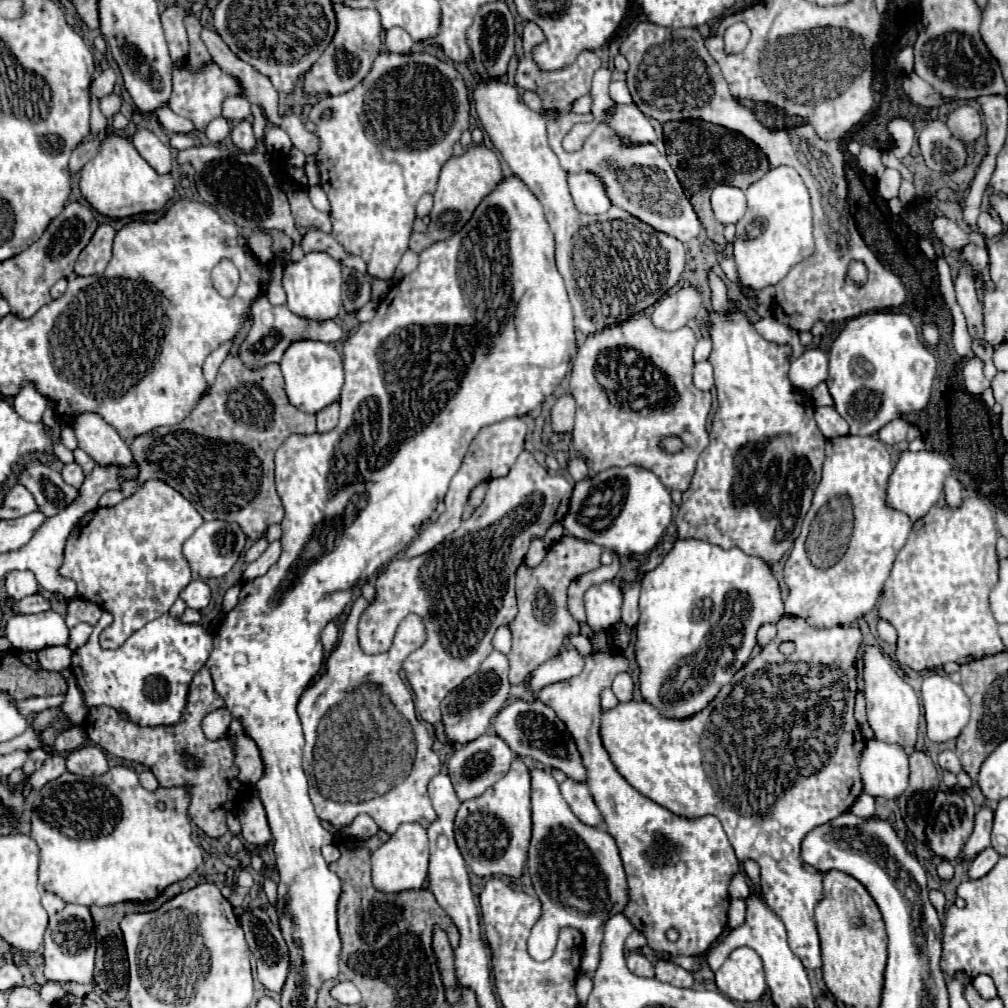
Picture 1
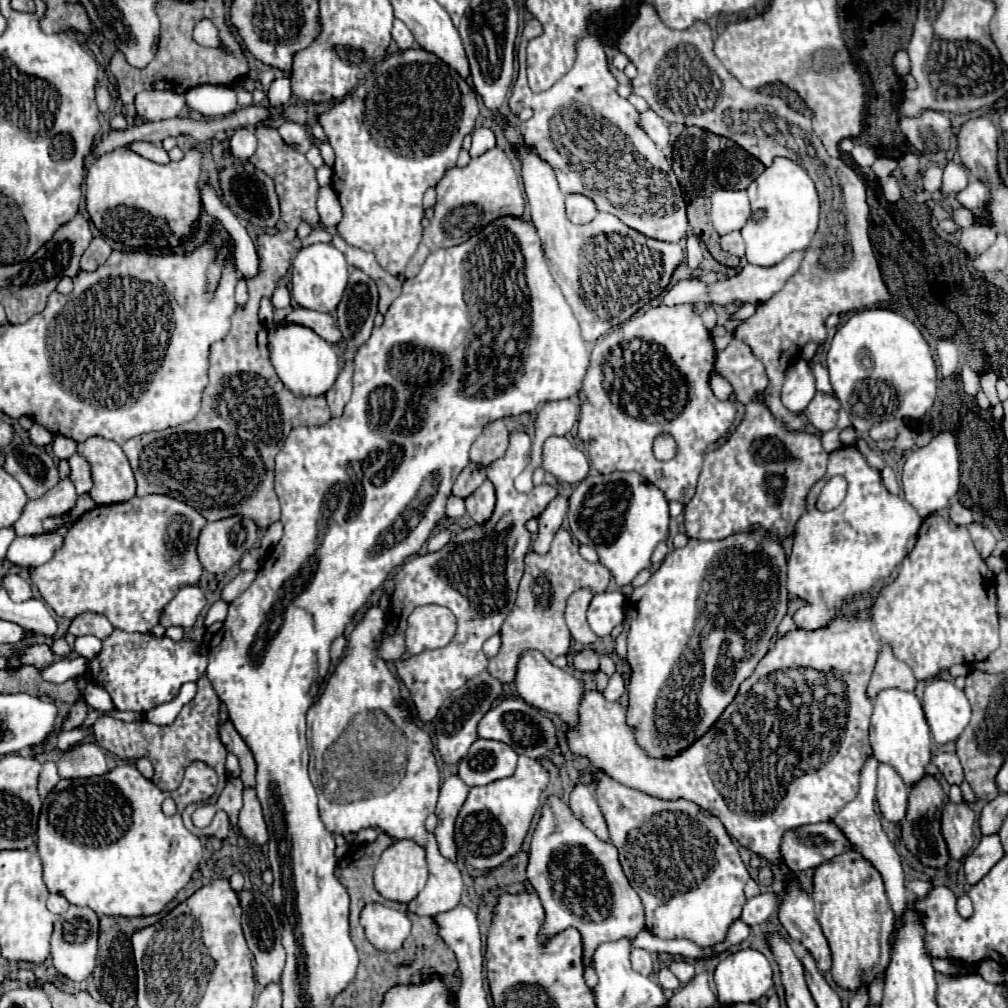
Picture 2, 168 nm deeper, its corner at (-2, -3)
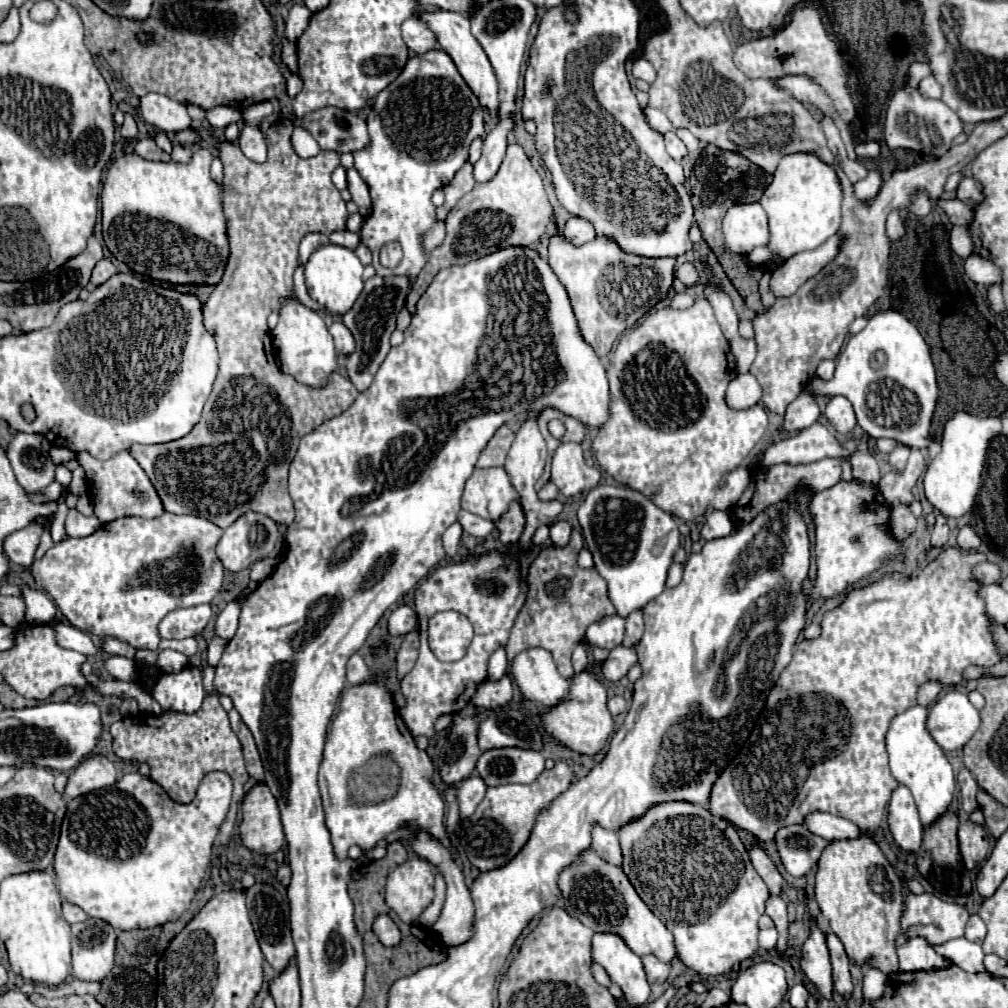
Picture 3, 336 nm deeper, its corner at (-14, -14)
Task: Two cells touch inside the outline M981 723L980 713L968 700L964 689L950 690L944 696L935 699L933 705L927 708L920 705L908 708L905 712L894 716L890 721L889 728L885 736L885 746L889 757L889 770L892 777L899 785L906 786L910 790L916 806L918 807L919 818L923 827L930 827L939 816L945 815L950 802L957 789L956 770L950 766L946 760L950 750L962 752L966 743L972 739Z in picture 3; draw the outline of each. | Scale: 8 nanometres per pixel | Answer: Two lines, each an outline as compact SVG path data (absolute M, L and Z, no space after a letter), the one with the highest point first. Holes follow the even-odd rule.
M950 690L935 699L928 709L926 729L938 746L946 753L950 750L962 752L981 723L980 713L968 700L966 691Z
M915 705L894 716L885 736L885 746L889 757L889 770L899 785L910 790L923 827L930 827L939 816L945 815L957 789L956 770L946 760L948 754L935 742L926 729L929 709Z

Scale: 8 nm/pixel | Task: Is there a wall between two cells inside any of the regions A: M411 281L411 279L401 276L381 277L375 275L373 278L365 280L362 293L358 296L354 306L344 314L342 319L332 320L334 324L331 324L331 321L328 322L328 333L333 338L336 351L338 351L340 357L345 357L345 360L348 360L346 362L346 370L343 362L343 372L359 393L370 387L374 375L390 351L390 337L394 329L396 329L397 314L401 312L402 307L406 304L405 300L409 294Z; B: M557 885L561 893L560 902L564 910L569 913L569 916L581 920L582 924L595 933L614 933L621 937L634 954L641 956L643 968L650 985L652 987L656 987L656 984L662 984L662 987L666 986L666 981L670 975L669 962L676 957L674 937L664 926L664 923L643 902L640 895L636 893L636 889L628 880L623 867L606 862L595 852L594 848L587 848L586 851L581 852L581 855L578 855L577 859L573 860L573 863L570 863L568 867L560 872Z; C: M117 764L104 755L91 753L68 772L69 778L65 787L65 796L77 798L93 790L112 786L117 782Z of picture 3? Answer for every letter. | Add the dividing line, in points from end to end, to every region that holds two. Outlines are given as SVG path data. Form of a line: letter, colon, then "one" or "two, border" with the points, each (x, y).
A: two, border (341, 319), (354, 341), (353, 350), (345, 357)
B: two, border (641, 956), (652, 954), (668, 963)
C: one

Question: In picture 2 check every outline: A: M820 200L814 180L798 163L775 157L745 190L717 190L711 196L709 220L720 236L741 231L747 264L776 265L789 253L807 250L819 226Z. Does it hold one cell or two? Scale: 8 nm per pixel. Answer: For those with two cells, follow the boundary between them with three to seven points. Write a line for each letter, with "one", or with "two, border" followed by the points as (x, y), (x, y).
A: two, border (745, 190), (750, 204), (750, 214), (741, 230)

